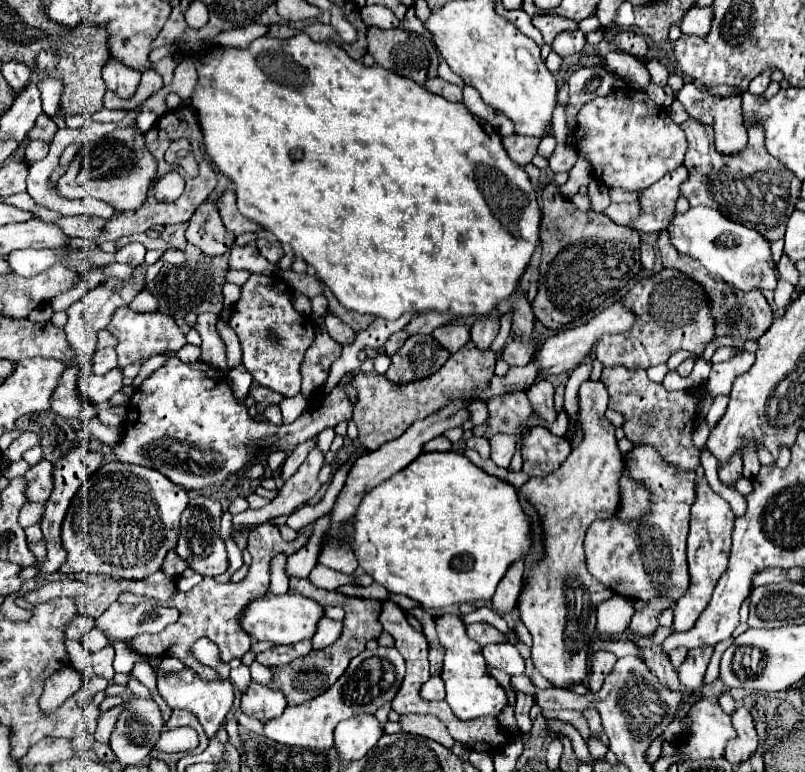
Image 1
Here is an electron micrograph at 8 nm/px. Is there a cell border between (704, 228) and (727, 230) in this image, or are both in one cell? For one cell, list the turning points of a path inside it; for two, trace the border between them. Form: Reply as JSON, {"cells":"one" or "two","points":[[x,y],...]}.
{"cells":"one","points":[[716,228]]}

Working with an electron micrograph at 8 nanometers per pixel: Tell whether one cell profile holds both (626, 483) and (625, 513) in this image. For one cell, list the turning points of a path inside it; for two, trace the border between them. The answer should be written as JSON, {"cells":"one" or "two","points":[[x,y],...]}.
{"cells":"one","points":[[629,498]]}

